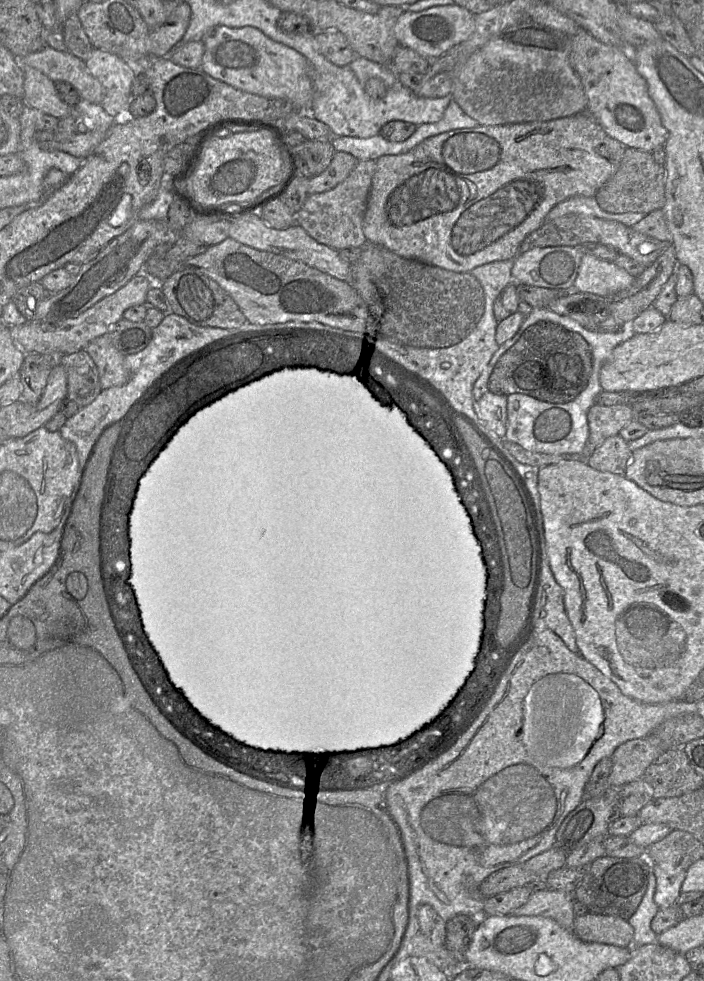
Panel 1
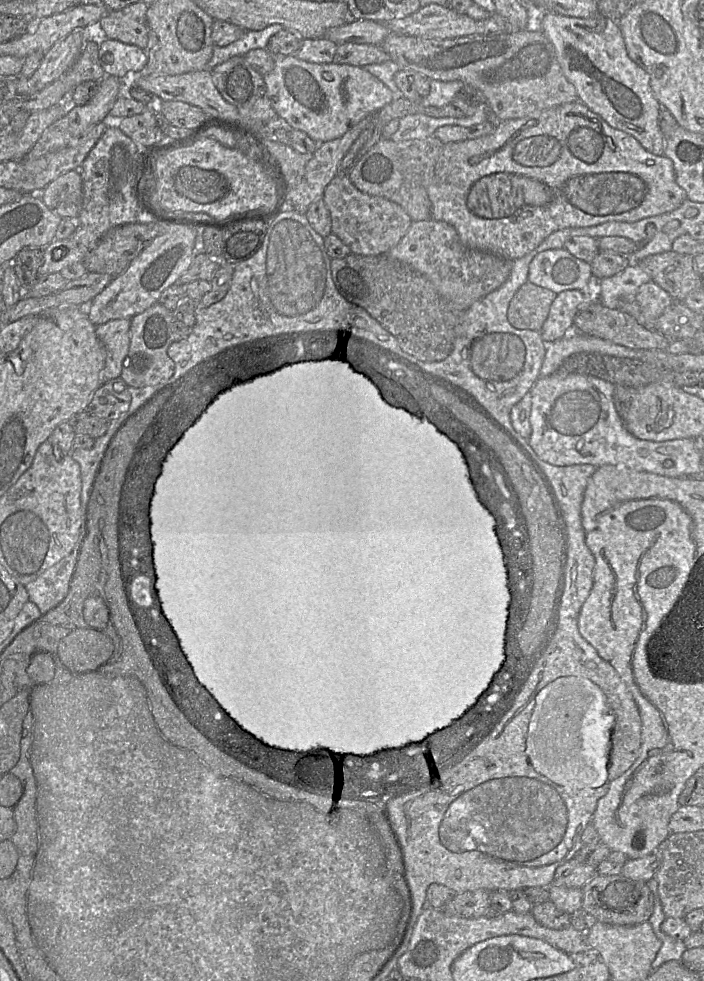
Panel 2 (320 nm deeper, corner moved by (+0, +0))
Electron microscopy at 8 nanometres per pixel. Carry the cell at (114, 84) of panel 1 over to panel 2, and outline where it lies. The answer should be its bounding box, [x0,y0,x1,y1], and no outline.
[99,39,147,80]

